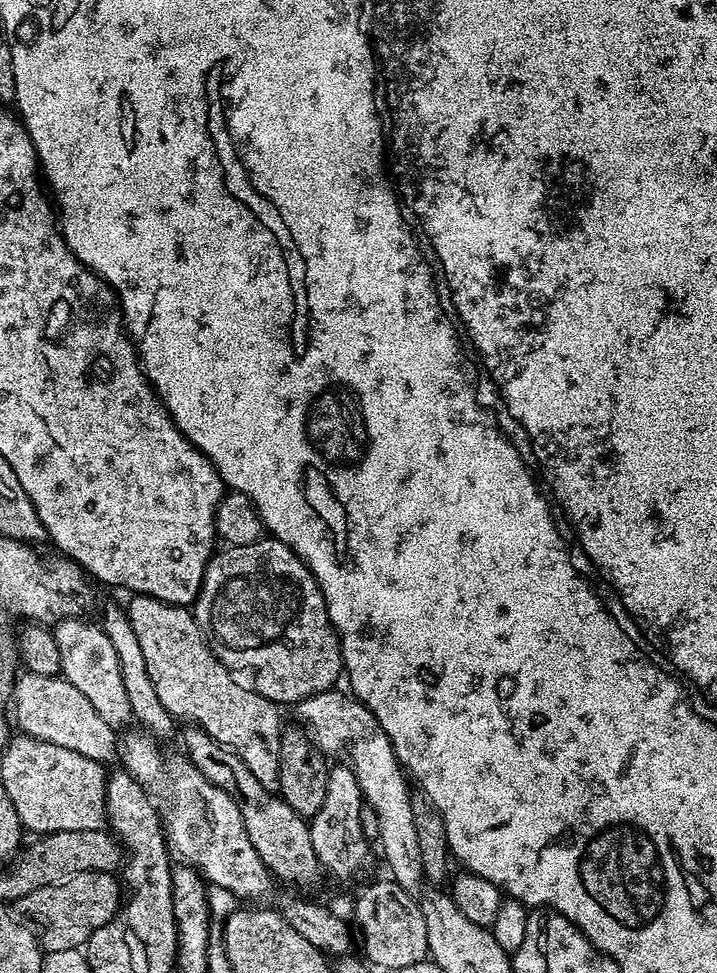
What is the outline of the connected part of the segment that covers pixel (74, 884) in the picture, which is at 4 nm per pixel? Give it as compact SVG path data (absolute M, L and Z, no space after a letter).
M80 872L60 884L42 886L42 890L26 894L21 900L15 901L14 912L21 921L30 925L45 953L83 949L94 930L106 926L106 922L113 920L120 911L120 888L121 881L113 873Z

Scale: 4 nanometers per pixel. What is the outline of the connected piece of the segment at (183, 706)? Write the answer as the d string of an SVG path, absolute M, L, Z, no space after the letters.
M139 594L131 599L126 604L128 621L134 626L134 634L138 634L146 671L159 701L173 718L188 720L184 722L201 728L236 754L262 786L275 789L280 775L281 709L247 683L236 681L239 679L209 648L202 629L196 625L195 615L187 607L163 604L152 596Z

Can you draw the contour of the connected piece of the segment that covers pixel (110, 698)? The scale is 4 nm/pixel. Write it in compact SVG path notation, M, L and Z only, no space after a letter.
M65 618L55 621L54 635L61 655L63 678L86 694L86 699L98 710L103 721L108 722L115 730L122 729L127 720L133 719L130 702L126 698L126 686L122 686L122 670L118 670L118 654L106 638L99 623L87 624L84 618Z

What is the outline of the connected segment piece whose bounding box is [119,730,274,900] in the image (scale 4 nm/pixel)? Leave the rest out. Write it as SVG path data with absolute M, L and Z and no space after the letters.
M144 730L136 731L123 737L119 757L126 771L154 798L171 851L195 868L207 883L230 890L237 899L266 895L274 883L273 877L250 844L230 794L212 785L184 754L168 756L160 764L157 738Z

